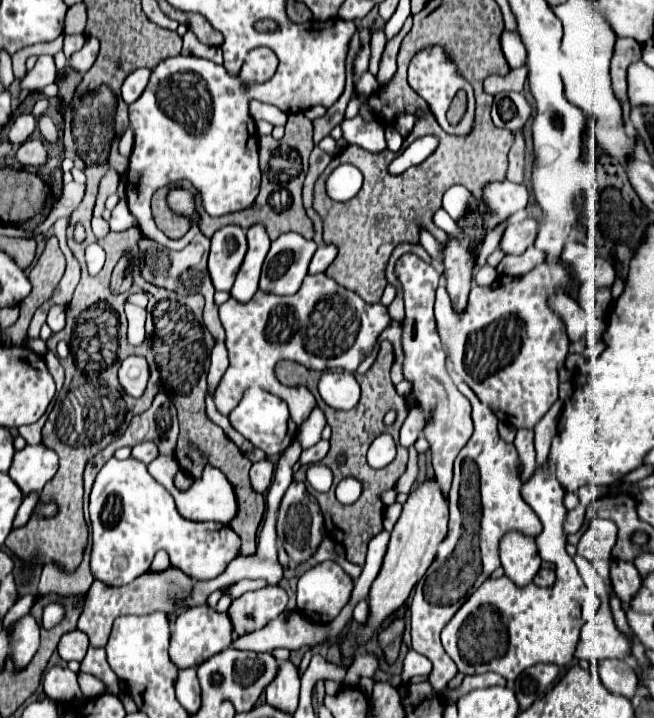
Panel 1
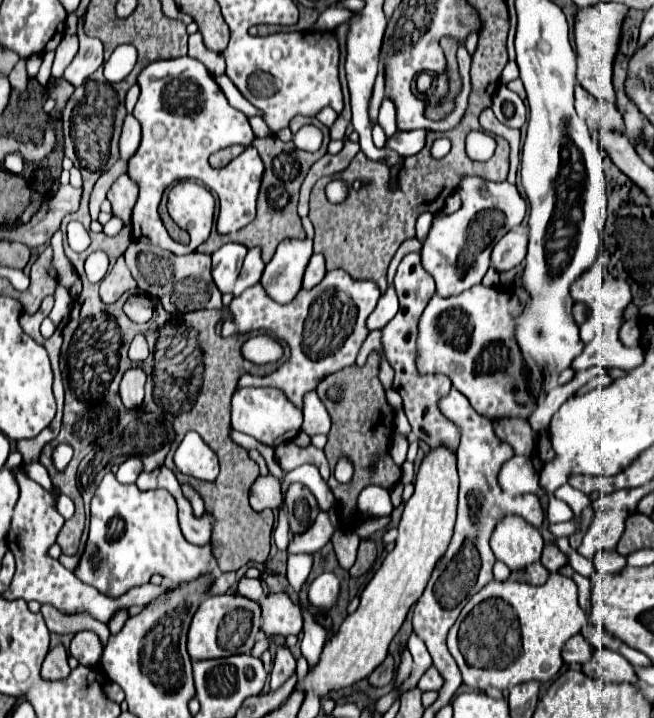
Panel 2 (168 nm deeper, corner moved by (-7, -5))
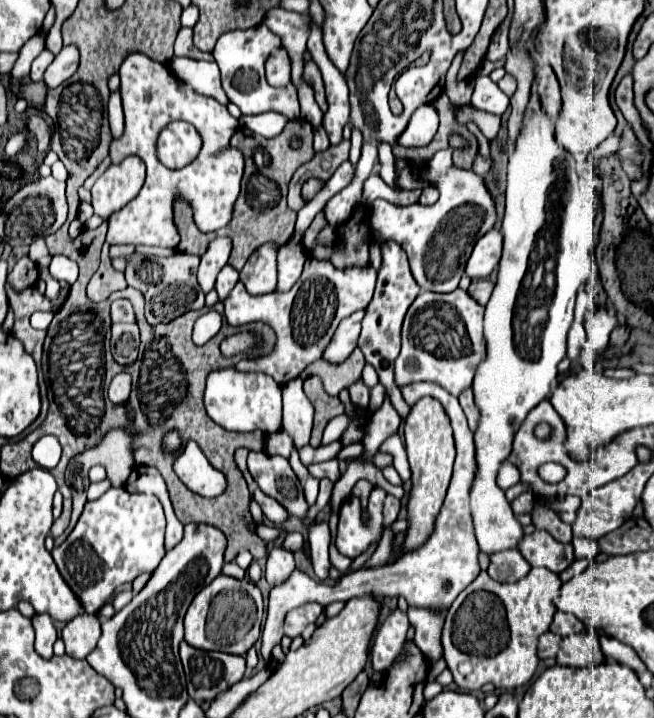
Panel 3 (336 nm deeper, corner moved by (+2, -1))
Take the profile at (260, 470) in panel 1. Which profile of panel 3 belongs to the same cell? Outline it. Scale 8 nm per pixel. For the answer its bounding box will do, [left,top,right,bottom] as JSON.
[253,489,291,525]

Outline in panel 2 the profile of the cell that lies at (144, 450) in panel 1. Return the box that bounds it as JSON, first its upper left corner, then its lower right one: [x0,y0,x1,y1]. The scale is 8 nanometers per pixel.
[116,459,144,483]

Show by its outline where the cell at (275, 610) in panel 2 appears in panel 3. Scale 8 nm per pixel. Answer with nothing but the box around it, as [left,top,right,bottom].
[285,603,323,639]

